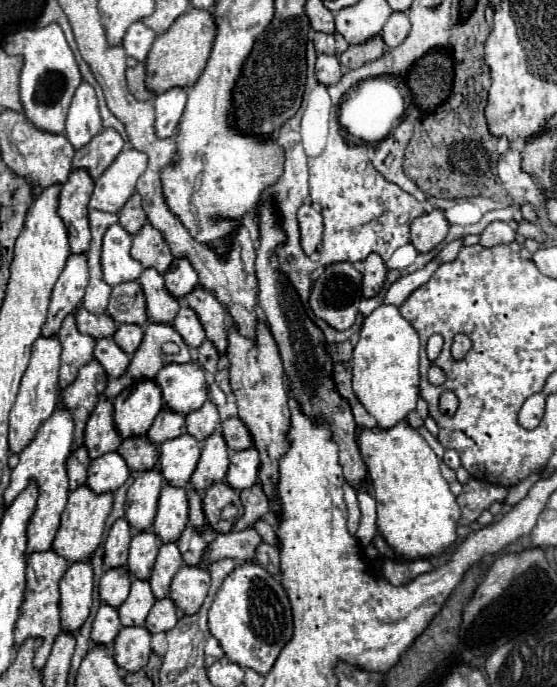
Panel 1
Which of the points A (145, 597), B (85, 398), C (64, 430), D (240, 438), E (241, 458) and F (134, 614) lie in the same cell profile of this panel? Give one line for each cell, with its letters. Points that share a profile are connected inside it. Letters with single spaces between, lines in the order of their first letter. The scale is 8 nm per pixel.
A F
B
C
D
E

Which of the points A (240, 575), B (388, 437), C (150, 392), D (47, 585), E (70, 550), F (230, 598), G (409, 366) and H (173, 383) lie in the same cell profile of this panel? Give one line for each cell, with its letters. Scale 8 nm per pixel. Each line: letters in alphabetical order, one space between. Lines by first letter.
A F
B
C
D
E
G
H

